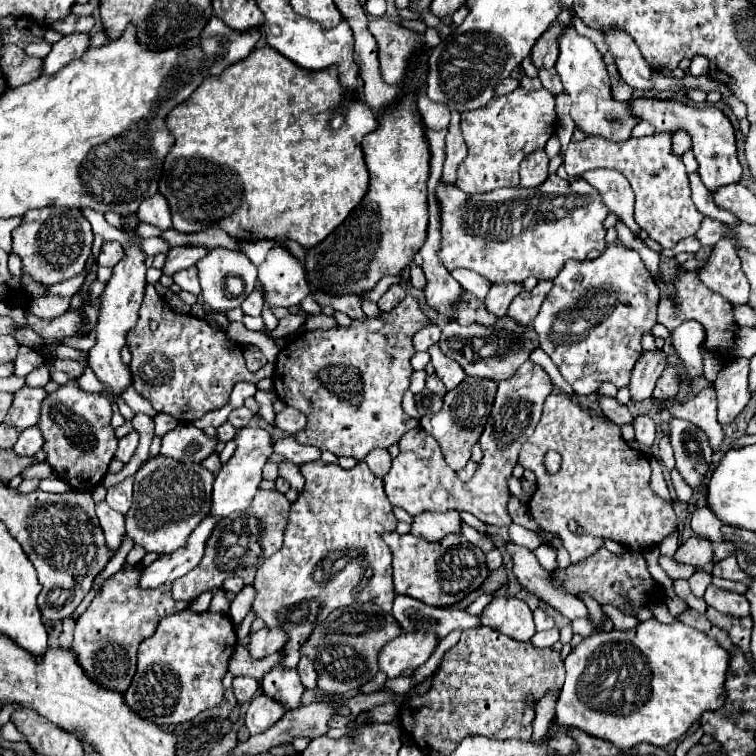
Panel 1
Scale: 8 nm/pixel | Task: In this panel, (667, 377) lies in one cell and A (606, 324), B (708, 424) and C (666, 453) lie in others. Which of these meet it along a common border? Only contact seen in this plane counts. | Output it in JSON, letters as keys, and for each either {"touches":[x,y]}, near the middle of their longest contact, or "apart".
{"A":"apart","B":{"touches":[663,399]},"C":"apart"}

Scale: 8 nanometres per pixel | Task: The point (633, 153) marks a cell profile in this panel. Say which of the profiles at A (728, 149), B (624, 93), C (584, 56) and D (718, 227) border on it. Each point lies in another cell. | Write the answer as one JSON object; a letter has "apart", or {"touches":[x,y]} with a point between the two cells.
{"A":{"touches":[663,132]},"B":"apart","C":{"touches":[609,139]},"D":{"touches":[700,225]}}

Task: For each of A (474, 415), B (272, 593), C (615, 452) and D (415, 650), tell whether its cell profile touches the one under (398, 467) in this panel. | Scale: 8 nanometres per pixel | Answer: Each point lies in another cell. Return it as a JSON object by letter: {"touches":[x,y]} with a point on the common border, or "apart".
{"A":{"touches":[439,447]},"B":{"touches":[386,494]},"C":{"touches":[534,428]},"D":"apart"}

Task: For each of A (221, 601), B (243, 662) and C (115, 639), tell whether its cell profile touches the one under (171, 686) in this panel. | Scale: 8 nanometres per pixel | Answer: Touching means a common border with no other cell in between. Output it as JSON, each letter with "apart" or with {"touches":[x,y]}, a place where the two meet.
{"A":{"touches":[217,612]},"B":{"touches":[231,655]},"C":{"touches":[145,639]}}

